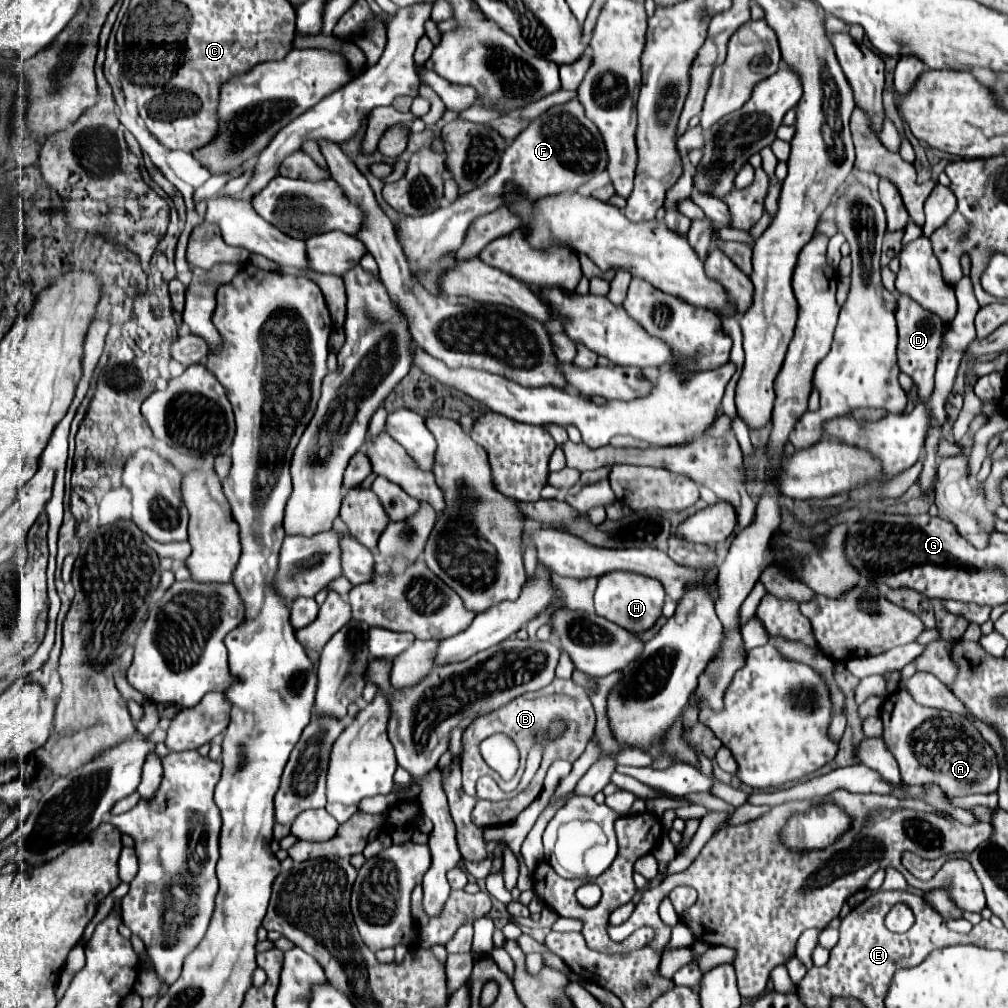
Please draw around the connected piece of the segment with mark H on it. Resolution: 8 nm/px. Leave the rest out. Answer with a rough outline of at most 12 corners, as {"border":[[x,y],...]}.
{"border":[[630,571],[598,579],[598,615],[640,635],[662,615],[658,579]]}

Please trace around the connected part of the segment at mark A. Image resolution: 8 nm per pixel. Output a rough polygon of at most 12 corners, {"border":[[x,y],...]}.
{"border":[[898,689],[884,743],[908,785],[994,793],[994,751]]}

